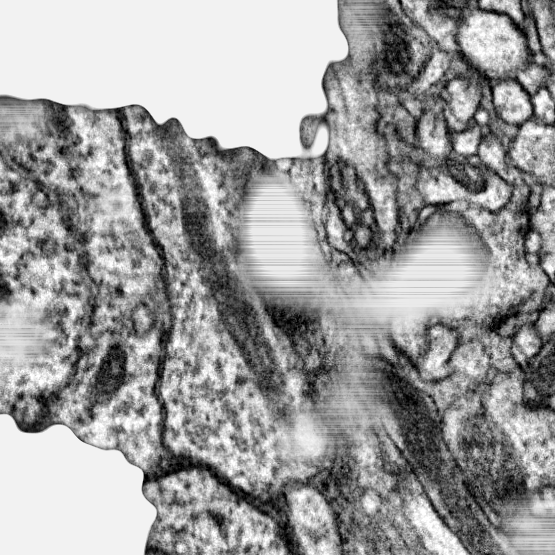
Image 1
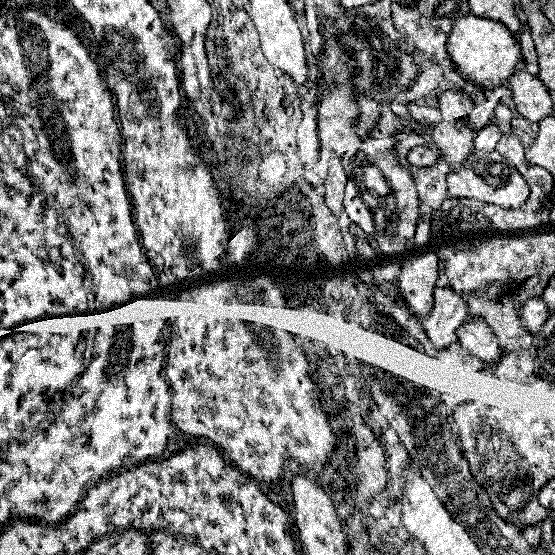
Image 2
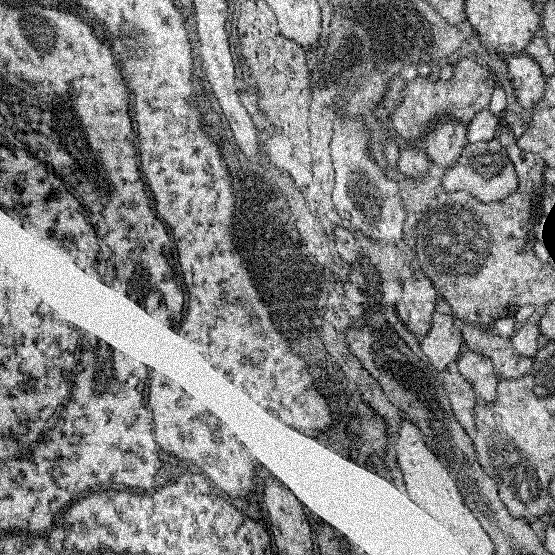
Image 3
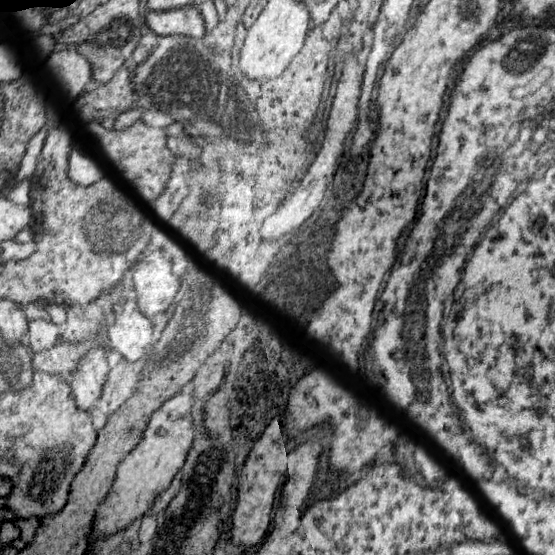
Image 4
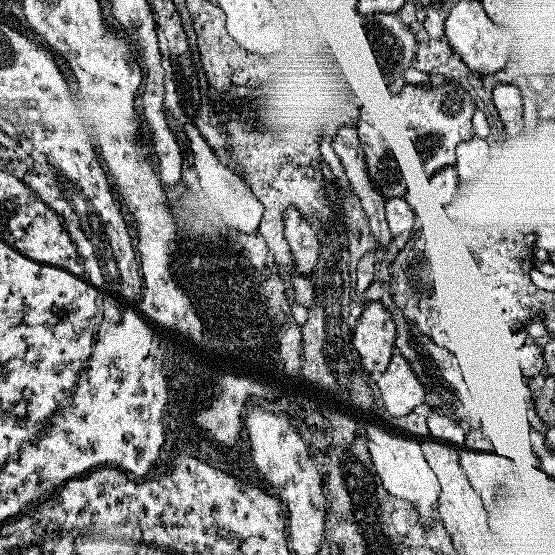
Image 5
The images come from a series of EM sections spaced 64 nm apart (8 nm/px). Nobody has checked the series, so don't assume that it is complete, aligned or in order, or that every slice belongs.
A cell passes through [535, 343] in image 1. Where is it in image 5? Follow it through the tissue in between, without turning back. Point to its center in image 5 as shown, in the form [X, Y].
[531, 358]

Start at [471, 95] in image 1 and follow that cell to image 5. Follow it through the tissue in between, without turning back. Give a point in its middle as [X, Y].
[419, 131]

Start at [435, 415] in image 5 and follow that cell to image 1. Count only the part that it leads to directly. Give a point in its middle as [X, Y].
[470, 358]

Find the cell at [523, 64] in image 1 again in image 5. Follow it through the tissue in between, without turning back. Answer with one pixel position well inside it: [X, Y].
[485, 47]

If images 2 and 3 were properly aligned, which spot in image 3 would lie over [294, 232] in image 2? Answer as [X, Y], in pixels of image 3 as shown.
[283, 224]

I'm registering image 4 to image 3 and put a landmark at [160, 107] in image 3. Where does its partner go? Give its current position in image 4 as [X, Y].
[399, 155]

